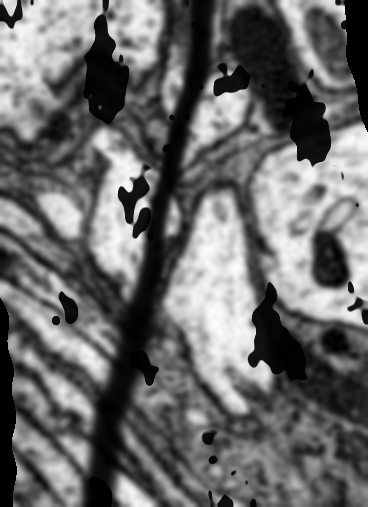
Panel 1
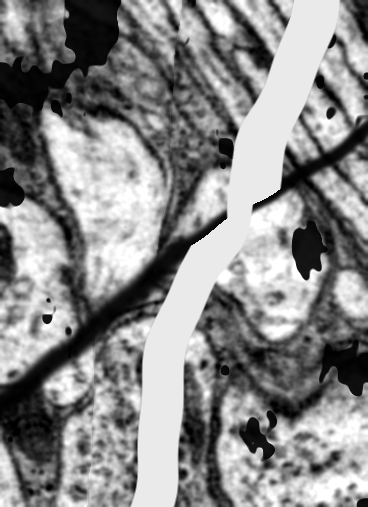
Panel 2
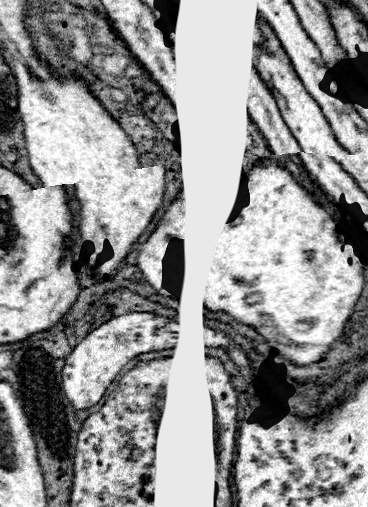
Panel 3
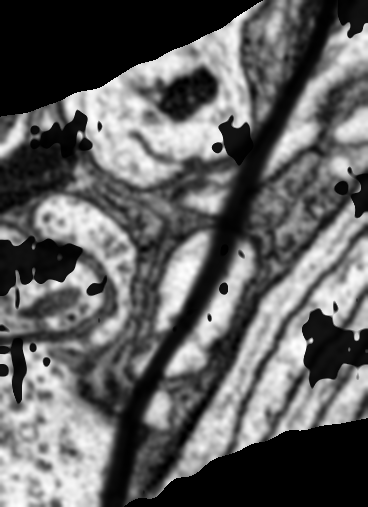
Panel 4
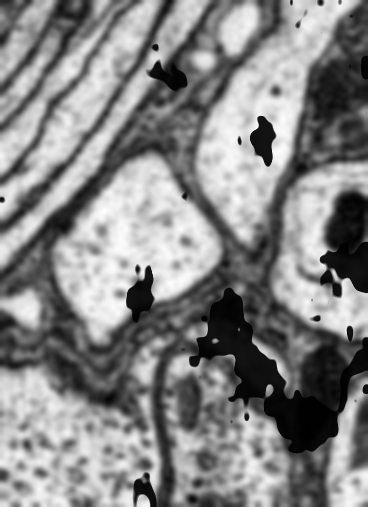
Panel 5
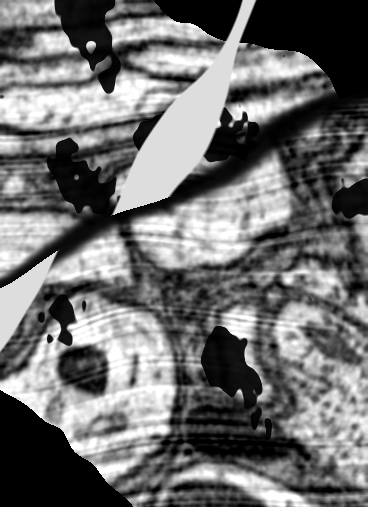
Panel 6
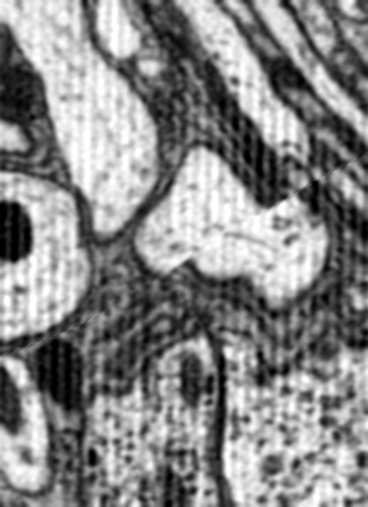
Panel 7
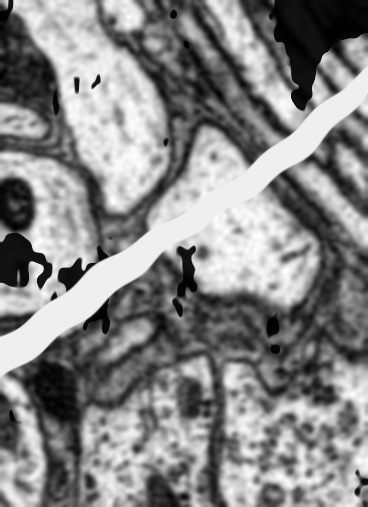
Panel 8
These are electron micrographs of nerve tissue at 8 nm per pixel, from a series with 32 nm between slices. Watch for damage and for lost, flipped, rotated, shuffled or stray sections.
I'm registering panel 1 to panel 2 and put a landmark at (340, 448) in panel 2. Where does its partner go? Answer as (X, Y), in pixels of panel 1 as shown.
(39, 37)

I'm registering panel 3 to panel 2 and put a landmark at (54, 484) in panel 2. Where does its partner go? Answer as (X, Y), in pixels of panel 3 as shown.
(72, 487)

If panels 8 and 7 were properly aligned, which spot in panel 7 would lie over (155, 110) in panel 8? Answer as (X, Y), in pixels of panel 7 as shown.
(147, 128)

